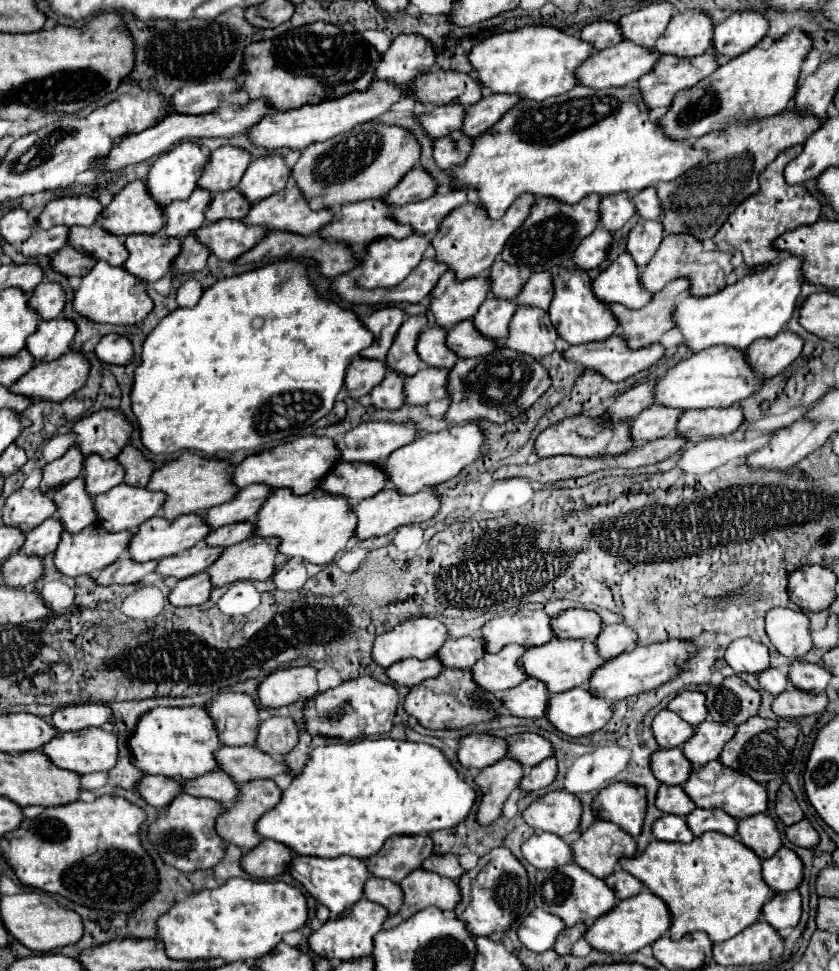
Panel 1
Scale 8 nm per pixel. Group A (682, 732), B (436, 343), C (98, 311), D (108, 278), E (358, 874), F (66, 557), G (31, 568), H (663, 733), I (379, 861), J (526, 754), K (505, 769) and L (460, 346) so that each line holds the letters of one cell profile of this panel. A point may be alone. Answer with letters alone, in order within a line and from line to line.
A H
B
C D
E
F
G
I
J
K
L

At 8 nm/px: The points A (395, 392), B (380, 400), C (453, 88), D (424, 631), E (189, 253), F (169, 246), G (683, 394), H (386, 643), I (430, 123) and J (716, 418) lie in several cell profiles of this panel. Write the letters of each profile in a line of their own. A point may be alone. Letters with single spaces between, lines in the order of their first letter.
A B
C
D H
E
F
G
I
J

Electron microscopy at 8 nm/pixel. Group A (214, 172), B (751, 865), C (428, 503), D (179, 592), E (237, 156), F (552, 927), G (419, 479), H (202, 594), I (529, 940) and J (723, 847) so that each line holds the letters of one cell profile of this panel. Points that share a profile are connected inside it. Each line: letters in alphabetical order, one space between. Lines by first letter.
A E
B J
C
D H
F I
G

